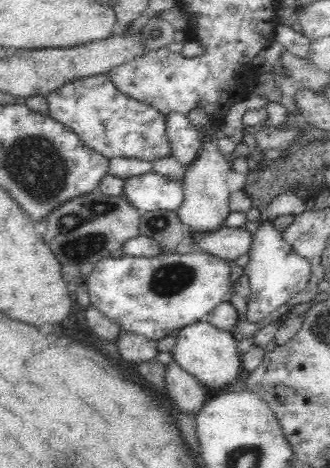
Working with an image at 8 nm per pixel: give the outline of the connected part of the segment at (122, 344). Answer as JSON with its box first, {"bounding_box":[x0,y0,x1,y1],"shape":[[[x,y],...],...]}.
{"bounding_box":[114,330,159,362],"shape":[[[119,330],[114,343],[120,358],[128,362],[144,362],[154,358],[159,352],[156,341],[146,338],[143,334],[134,334],[130,331]]]}

